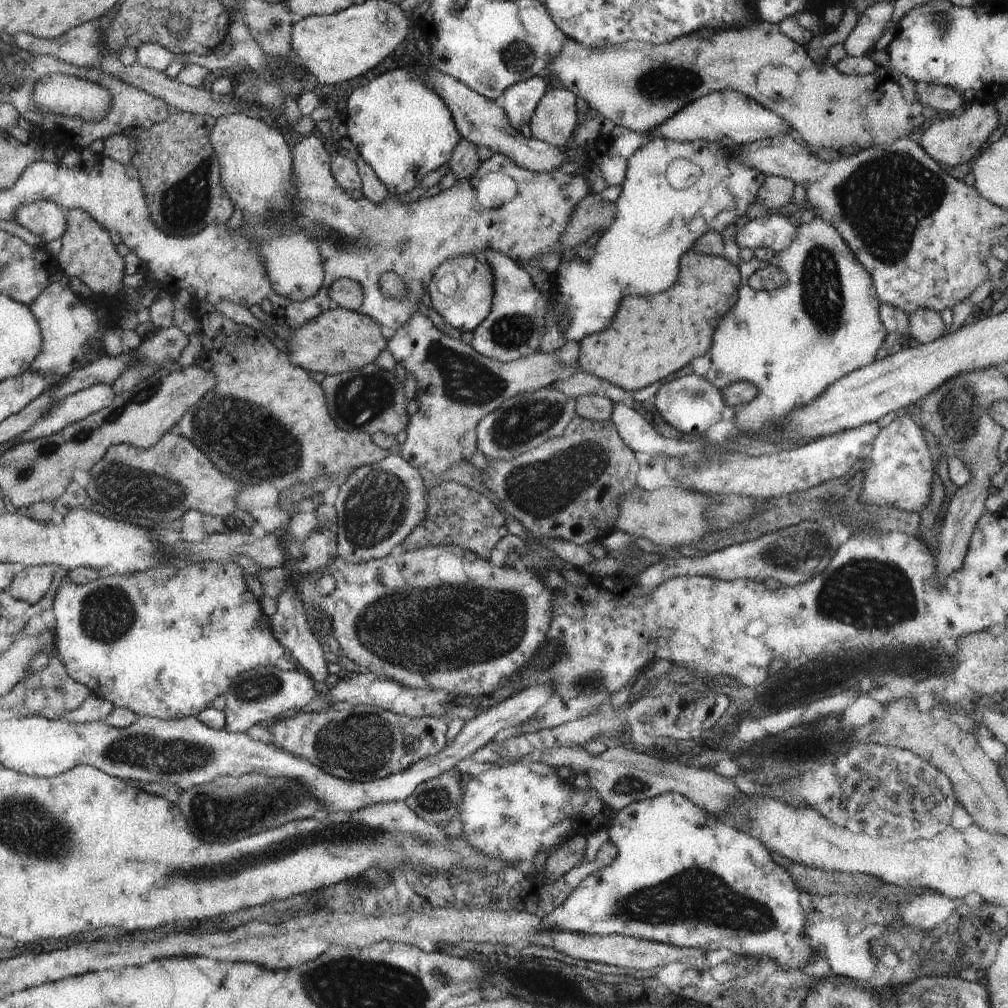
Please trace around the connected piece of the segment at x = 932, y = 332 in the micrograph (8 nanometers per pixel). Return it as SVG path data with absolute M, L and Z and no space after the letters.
M918 308L908 314L908 338L914 338L920 344L930 342L948 333L948 327L942 322L940 313L930 308Z

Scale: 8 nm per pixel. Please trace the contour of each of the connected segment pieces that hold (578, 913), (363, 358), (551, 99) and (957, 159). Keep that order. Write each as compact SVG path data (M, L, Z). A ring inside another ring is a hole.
M663 792L652 798L631 802L626 808L617 811L616 820L608 829L609 841L616 846L618 857L610 866L595 870L590 873L590 876L584 876L584 880L577 879L575 890L566 898L565 902L549 915L542 914L544 928L552 928L552 932L580 932L594 936L622 935L678 948L686 947L702 950L702 952L725 949L739 958L758 956L760 963L772 960L772 962L780 964L782 968L798 968L798 970L802 970L812 960L821 956L820 948L814 947L805 934L805 929L811 919L808 918L804 913L804 909L800 906L801 892L798 890L797 884L792 882L792 877L784 870L783 866L774 862L771 852L764 848L764 844L760 844L756 838L748 836L746 832L740 832L740 830L728 826L728 822L716 818L716 815L702 810L690 799L674 792Z
M333 305L330 310L319 314L308 324L296 330L290 329L290 340L287 344L290 354L287 354L292 364L307 370L310 374L322 372L326 376L334 376L349 370L360 370L375 362L380 353L387 348L387 340L382 335L382 326L363 312L354 312Z
M562 87L546 91L532 114L529 127L534 139L562 148L574 134L578 120L575 94Z
M976 101L970 103L958 118L953 114L941 115L939 119L923 127L916 134L916 138L924 152L927 152L928 156L931 156L936 162L948 164L948 166L958 166L974 159L979 147L986 142L992 132L997 130L997 127L998 109L994 102Z

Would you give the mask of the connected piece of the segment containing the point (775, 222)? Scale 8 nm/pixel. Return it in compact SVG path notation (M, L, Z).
M772 212L769 216L746 222L738 230L735 241L739 248L769 248L772 252L781 253L792 244L796 234L797 227L790 223L788 215Z

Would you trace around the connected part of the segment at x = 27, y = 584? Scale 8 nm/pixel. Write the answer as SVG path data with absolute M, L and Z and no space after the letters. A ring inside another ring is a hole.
M52 564L26 566L14 576L12 584L6 586L6 592L12 598L23 600L28 604L36 604L50 590L54 568Z

